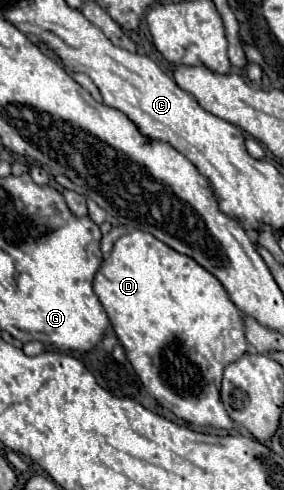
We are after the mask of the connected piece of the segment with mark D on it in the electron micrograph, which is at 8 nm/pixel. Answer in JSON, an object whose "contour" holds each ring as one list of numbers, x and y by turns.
{"contour":[[134,230,114,242,114,248,102,262,92,288,148,394,190,424,232,430,234,422,224,410,220,382,224,368,246,352,246,336,242,314,228,298,218,278,204,270,196,260,172,250,152,234]]}

